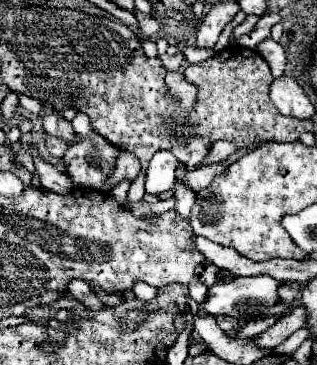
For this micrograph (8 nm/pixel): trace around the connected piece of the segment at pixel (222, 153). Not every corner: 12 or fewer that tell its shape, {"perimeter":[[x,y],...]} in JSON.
{"perimeter":[[219,140],[213,144],[203,162],[189,166],[189,170],[226,160],[237,147]]}

